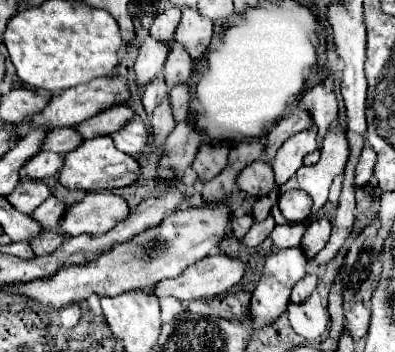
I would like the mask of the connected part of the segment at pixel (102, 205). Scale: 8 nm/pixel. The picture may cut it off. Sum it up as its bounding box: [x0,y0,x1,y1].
[57,192,129,236]

